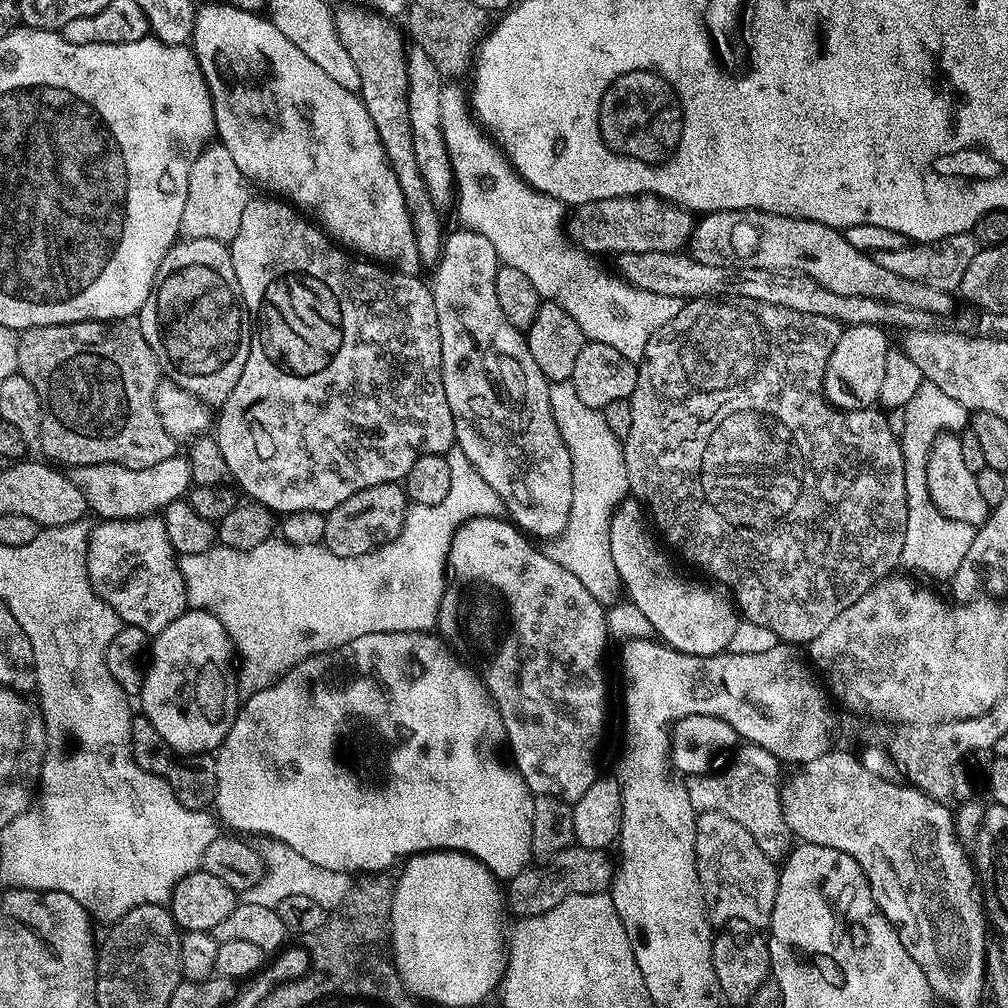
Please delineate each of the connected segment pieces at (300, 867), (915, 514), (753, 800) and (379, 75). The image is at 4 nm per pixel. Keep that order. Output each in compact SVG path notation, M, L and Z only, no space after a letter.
M267 838L261 839L258 851L260 857L264 859L266 875L260 883L255 884L247 892L247 903L276 908L284 898L299 895L309 897L312 901L318 902L318 905L326 908L339 903L341 896L347 892L349 873L335 872L334 870L326 870L322 866L314 866L314 862L302 858L302 854L298 854L298 850L290 850L290 846L286 846L282 842Z
M927 382L918 386L918 394L914 394L914 398L910 398L910 402L904 410L906 427L900 437L900 449L906 474L906 538L904 539L904 549L900 555L900 564L903 567L913 568L914 571L921 572L924 576L933 576L936 580L947 581L958 570L962 558L966 558L966 550L970 550L970 542L974 542L976 528L966 522L946 518L942 514L942 510L938 510L926 484L926 466L930 458L932 443L942 435L963 432L965 428L969 427L970 413L962 406L962 402L954 402L954 398L947 396L943 390L938 390L938 386Z
M754 742L743 744L735 749L736 761L725 772L716 770L707 776L693 776L687 781L690 802L698 814L717 812L726 814L726 818L734 818L738 826L746 826L746 830L750 830L750 838L758 842L766 858L780 862L794 847L794 837L780 801L782 762L770 754L770 750L762 750L762 746Z
M348 8L345 12L335 13L338 38L342 46L346 46L346 54L350 54L350 59L354 61L354 70L358 70L360 79L358 95L378 130L378 138L386 150L390 170L394 170L394 178L398 178L398 187L412 223L414 242L418 246L421 265L436 266L440 263L440 251L444 248L446 230L440 226L438 206L430 198L430 192L426 190L422 178L422 170L418 170L418 158L414 158L408 114L406 36L401 29L400 33L392 25L395 23L389 17L379 14L366 16L365 9L361 8Z

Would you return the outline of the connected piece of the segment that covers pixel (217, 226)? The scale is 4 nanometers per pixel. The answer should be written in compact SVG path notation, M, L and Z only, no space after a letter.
M219 142L209 143L194 158L190 166L190 182L186 194L186 206L182 210L180 231L187 239L214 238L230 242L242 226L242 210L246 210L250 199L249 181L244 179L242 170L234 162L230 150Z

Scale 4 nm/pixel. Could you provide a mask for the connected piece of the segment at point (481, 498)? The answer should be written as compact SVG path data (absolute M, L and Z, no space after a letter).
M453 447L450 460L450 494L434 506L412 504L395 540L389 540L374 552L342 558L319 544L295 548L293 544L285 544L283 539L273 538L254 546L254 550L213 546L202 550L202 554L179 557L188 608L214 614L214 618L218 618L228 631L239 659L240 656L244 659L244 665L238 668L241 697L247 698L266 690L306 658L346 646L346 642L354 642L354 638L362 638L362 634L427 632L437 627L448 551L456 527L475 516L500 516L504 512L500 496L482 482L482 476L474 470L460 448Z

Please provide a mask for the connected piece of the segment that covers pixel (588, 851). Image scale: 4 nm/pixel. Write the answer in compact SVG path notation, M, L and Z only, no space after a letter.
M573 846L562 850L550 867L529 866L523 872L511 877L506 884L506 908L516 918L546 914L546 910L554 910L558 902L570 898L574 894L594 894L608 892L612 887L614 860L608 857L607 851L599 848L582 848Z

